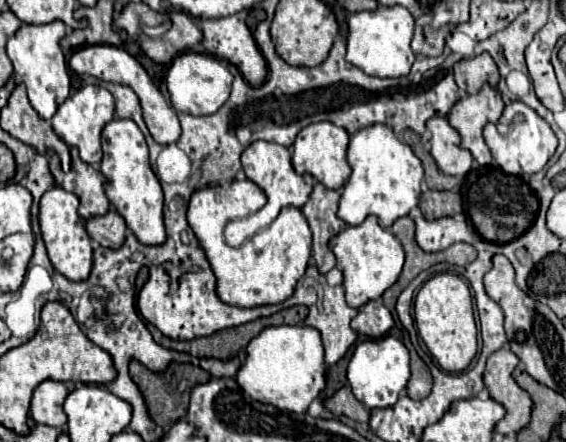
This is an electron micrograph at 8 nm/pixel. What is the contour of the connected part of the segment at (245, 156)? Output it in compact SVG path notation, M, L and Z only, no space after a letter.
M256 140L252 142L244 152L242 152L242 166L244 166L244 172L246 176L256 182L268 202L262 210L258 210L256 214L240 220L238 224L228 224L226 230L224 230L224 236L226 236L226 244L228 246L234 246L238 248L240 244L244 244L246 238L254 236L258 230L266 228L268 224L272 224L272 220L276 220L276 216L280 214L280 210L284 206L296 206L296 208L302 208L308 198L310 198L310 192L312 192L312 186L314 186L314 178L310 174L296 174L294 168L292 168L292 156L288 152L286 146L280 146L276 142L266 142L266 140Z

